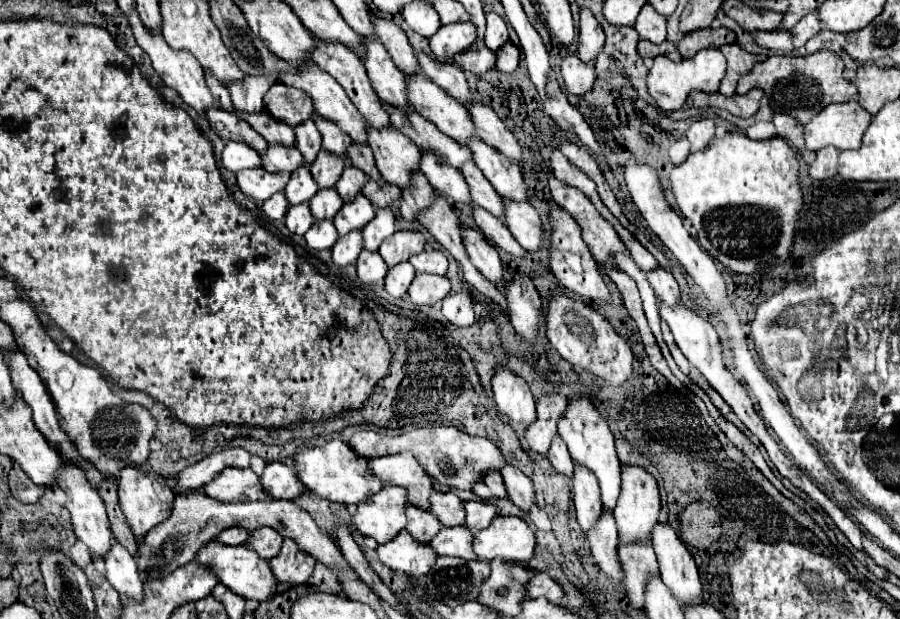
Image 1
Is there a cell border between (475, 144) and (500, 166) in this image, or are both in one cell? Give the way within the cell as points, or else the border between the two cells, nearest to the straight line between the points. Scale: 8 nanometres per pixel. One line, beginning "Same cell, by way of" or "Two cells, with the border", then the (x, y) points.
Same cell, by way of (497, 163)

